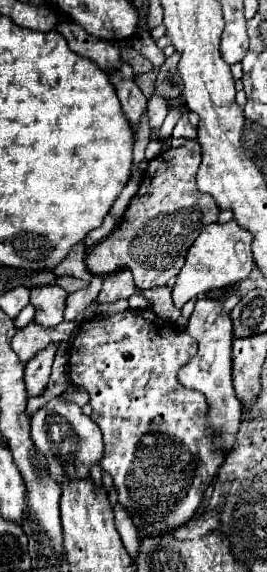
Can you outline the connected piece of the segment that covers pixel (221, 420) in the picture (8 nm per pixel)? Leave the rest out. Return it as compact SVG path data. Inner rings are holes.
M197 299L195 309L191 313L189 335L197 341L199 351L197 355L179 371L179 381L189 387L197 389L207 397L207 431L211 433L213 447L227 457L233 451L237 441L237 429L241 427L241 413L243 407L235 397L233 383L231 383L231 341L233 341L233 327L229 313L225 313L217 301L213 299Z

